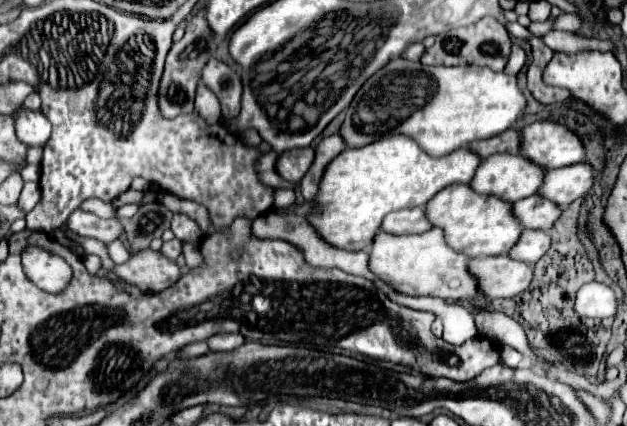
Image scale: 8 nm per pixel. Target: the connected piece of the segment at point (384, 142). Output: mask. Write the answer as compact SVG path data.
M388 135L366 147L344 149L324 171L316 197L318 213L308 221L334 247L368 251L374 233L390 211L426 205L440 189L452 183L470 183L482 163L480 155L460 147L444 157L432 157L406 135Z

